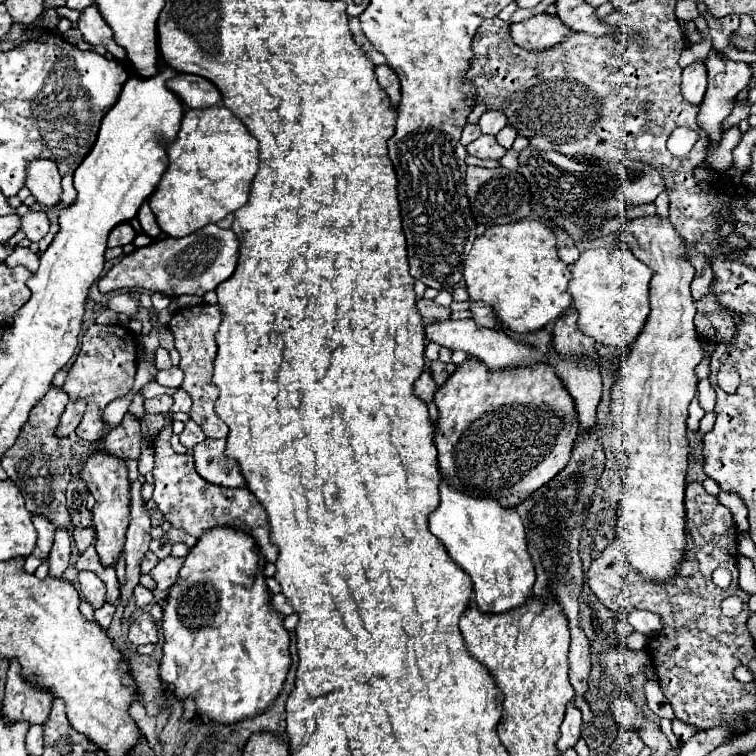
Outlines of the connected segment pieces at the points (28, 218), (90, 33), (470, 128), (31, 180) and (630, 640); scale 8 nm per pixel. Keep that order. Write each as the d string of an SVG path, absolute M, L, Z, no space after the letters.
M30 210L28 214L24 214L20 218L20 230L26 234L26 238L30 242L38 242L40 238L44 238L48 232L48 226L50 226L50 222L44 212Z
M96 4L88 6L82 10L82 16L78 20L78 30L82 32L84 40L88 44L100 44L106 48L106 52L110 52L116 60L124 62L126 60L126 52L124 48L120 48L114 38L112 38L112 30L108 28L108 24L104 22L104 18L100 16Z
M466 124L464 130L462 130L462 138L460 138L460 140L462 140L464 146L468 146L468 144L470 144L472 140L476 140L480 134L482 134L482 132L480 132L480 126L478 126L478 124Z
M34 160L28 166L26 188L32 192L38 204L48 206L48 208L56 206L62 196L60 174L58 174L56 164L52 160Z
M633 632L626 638L626 648L632 651L639 651L646 648L648 637L639 632Z

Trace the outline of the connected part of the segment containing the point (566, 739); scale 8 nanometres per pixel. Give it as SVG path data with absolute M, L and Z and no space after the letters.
M570 702L566 706L566 716L562 722L562 736L558 740L558 750L564 752L566 748L572 748L576 740L580 738L580 726L582 726L582 714L580 710Z

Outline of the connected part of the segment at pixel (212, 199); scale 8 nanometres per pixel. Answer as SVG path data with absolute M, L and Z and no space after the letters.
M222 104L202 110L186 110L176 140L168 146L170 166L164 172L158 188L150 196L150 208L164 234L172 238L188 236L208 224L216 224L226 214L236 212L246 204L250 184L258 170L258 140L246 130L246 126Z

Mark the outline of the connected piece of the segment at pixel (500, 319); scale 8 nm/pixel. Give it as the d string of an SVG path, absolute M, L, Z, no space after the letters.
M536 220L492 226L474 240L464 264L464 280L470 300L484 302L494 310L496 322L512 332L528 334L554 324L570 306L570 268L560 262L556 236Z

